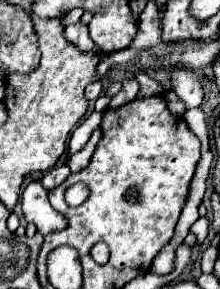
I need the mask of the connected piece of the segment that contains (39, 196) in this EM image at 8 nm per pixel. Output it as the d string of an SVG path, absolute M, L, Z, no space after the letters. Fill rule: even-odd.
M32 181L24 188L22 212L24 212L26 222L34 224L42 236L64 230L68 226L68 220L50 206L48 192L42 188L40 181Z

